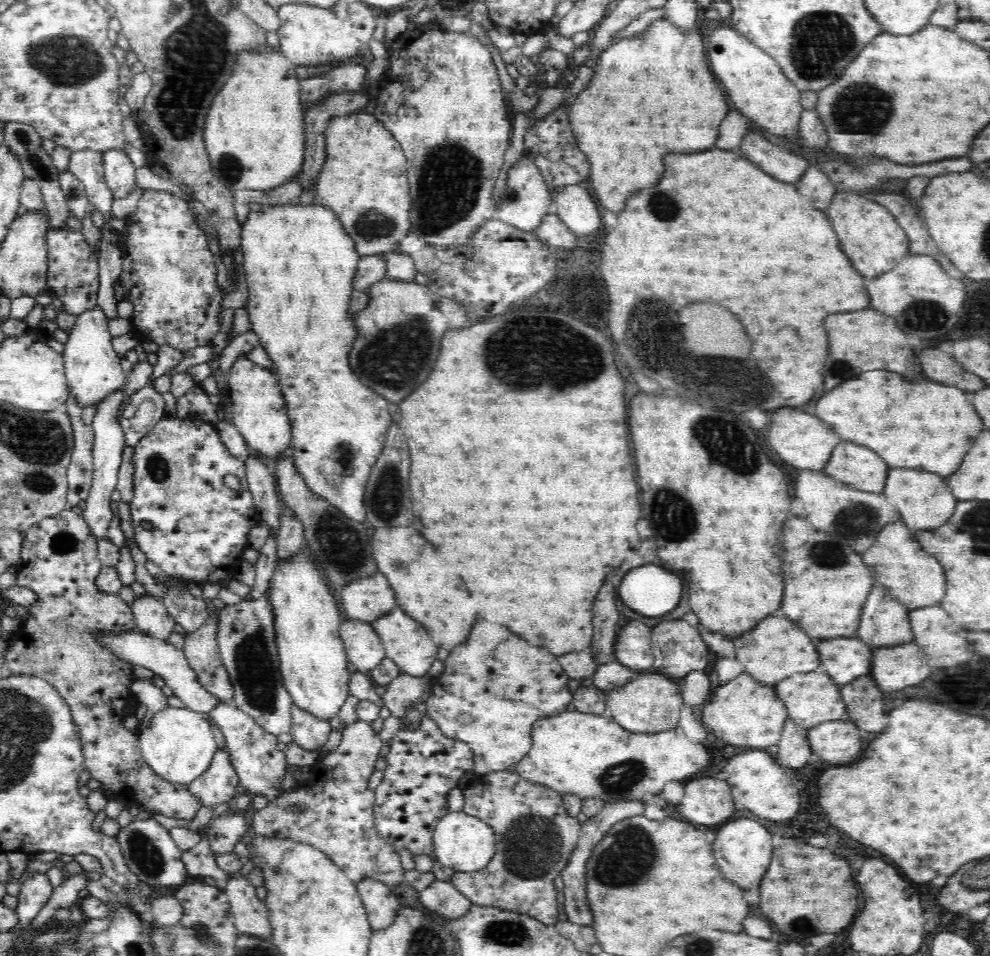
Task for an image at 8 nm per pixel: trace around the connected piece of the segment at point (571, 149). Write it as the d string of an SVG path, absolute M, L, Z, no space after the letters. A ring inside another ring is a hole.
M568 104L558 105L543 117L532 120L524 130L524 158L541 174L543 182L552 189L580 184L589 176L588 158L580 152L569 121Z

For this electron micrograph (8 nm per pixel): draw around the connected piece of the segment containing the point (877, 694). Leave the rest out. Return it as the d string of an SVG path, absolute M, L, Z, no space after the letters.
M868 673L838 687L847 718L851 723L861 731L878 732L884 728L886 708L882 691Z

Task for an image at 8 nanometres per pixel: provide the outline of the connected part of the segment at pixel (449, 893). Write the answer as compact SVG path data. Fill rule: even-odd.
M436 880L432 882L428 888L419 891L419 900L422 906L432 909L434 912L440 914L445 920L457 919L465 914L468 914L471 902L456 890L449 881Z

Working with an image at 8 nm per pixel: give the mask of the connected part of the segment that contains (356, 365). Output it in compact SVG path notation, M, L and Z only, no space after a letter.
M386 275L364 288L368 302L364 308L357 308L354 316L356 338L348 350L348 364L354 376L364 386L382 395L388 402L400 402L414 386L418 386L434 366L434 360L440 352L444 334L452 329L459 329L470 324L465 318L465 310L458 302L439 296L431 286L418 284L416 281L404 281Z

